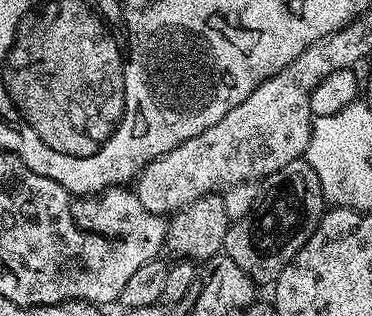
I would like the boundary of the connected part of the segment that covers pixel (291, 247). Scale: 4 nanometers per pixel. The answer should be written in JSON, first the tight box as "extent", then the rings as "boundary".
{"extent":[225,158,327,285],"boundary":[[[304,158],[293,160],[267,177],[249,216],[231,223],[226,235],[225,255],[230,256],[240,270],[252,277],[255,285],[273,285],[284,266],[288,266],[304,242],[312,238],[327,208],[315,168]]]}

